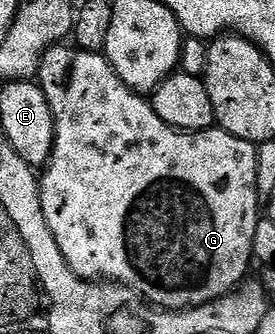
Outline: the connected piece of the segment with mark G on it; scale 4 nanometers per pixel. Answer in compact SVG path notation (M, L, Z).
M69 44L50 46L49 51L41 58L39 85L47 96L47 104L51 104L55 120L53 155L44 167L45 175L42 173L39 178L41 207L47 220L47 228L51 228L55 244L59 244L59 252L63 252L67 264L80 278L120 282L122 286L130 286L146 303L159 306L163 310L186 310L192 306L207 304L231 293L246 281L245 273L249 270L249 262L254 261L253 241L255 224L259 217L257 146L254 143L239 136L231 136L220 128L192 132L179 132L171 128L163 120L159 120L148 97L136 94L131 88L127 88L127 84L123 84L123 80L119 80L115 68L101 52L79 50Z

